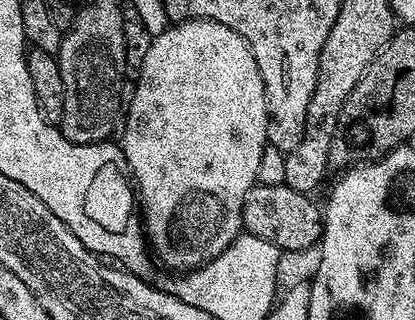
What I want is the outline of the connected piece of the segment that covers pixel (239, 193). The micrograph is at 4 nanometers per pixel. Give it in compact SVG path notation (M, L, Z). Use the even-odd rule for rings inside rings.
M182 20L166 28L163 34L152 37L148 43L149 49L141 60L141 73L137 76L137 89L134 90L133 97L130 100L128 97L127 100L127 111L123 116L125 137L120 137L119 143L125 153L128 175L139 197L139 208L143 213L143 231L152 255L156 259L158 256L169 268L192 270L223 254L223 250L227 250L229 243L242 231L243 202L257 183L259 158L263 158L263 150L267 146L265 135L269 111L265 101L265 87L261 71L255 62L255 54L251 54L251 46L242 36L235 34L231 26L223 26L214 20Z

